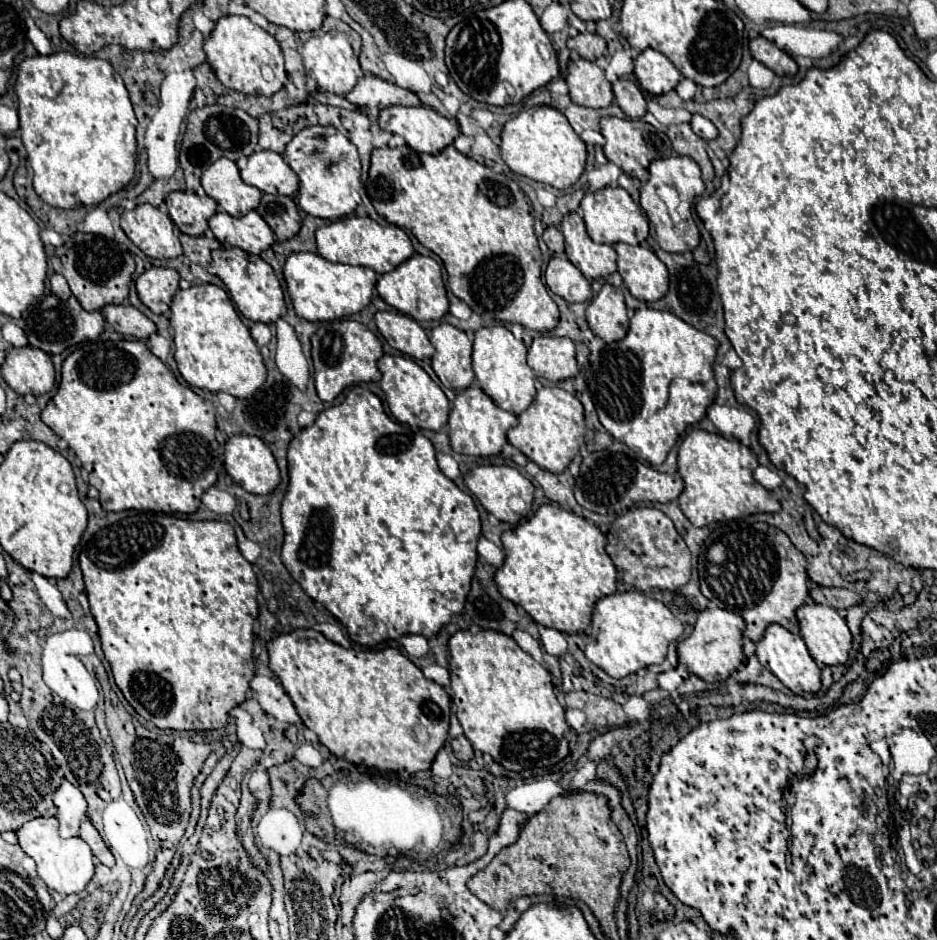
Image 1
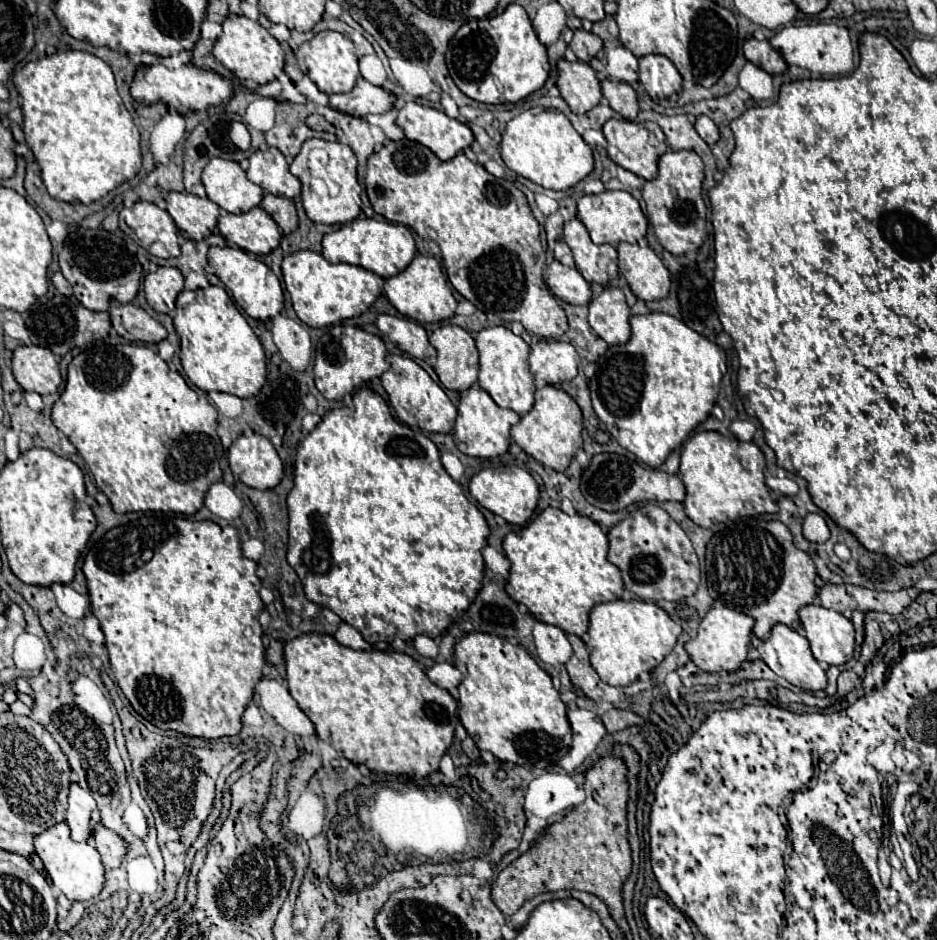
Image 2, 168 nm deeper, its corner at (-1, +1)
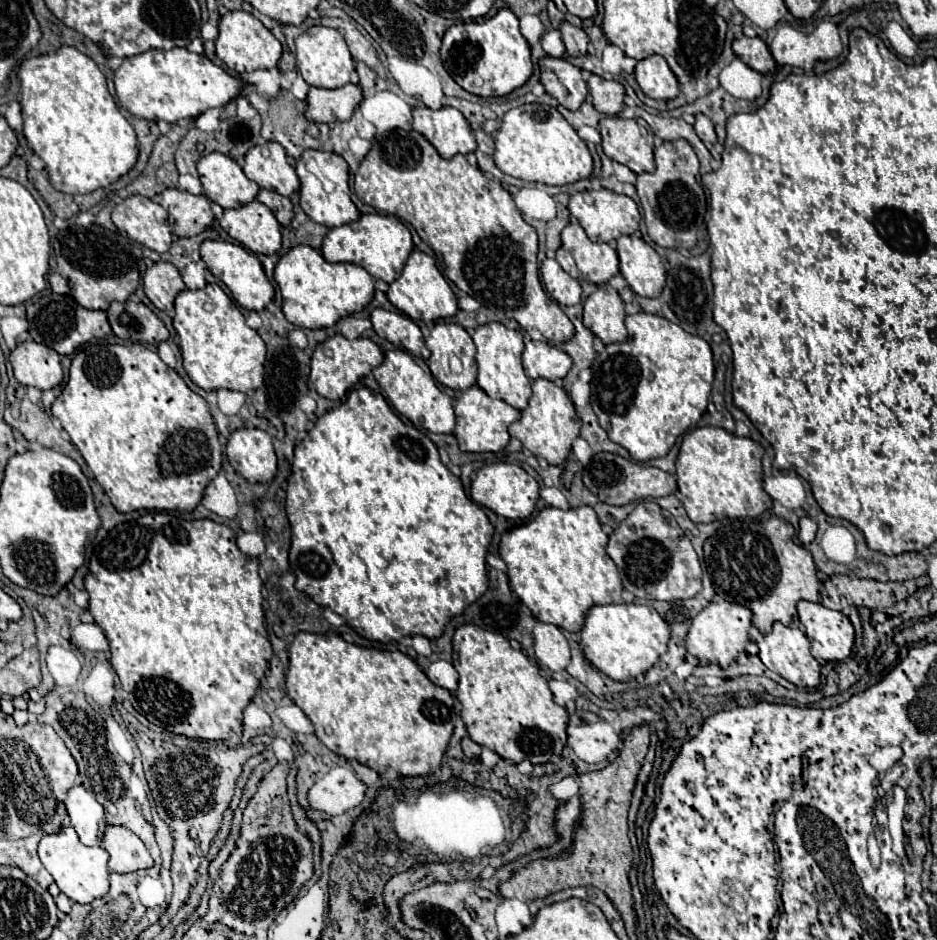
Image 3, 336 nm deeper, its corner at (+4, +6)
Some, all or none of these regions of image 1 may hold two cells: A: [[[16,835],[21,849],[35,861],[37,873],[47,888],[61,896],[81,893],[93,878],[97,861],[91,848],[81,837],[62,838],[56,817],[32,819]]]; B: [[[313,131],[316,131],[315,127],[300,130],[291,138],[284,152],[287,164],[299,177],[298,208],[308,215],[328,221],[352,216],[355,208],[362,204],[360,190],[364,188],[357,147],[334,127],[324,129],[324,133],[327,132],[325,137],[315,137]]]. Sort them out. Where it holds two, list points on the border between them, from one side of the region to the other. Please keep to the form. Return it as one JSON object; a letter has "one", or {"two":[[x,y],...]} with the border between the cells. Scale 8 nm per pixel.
{"A":"one","B":"one"}

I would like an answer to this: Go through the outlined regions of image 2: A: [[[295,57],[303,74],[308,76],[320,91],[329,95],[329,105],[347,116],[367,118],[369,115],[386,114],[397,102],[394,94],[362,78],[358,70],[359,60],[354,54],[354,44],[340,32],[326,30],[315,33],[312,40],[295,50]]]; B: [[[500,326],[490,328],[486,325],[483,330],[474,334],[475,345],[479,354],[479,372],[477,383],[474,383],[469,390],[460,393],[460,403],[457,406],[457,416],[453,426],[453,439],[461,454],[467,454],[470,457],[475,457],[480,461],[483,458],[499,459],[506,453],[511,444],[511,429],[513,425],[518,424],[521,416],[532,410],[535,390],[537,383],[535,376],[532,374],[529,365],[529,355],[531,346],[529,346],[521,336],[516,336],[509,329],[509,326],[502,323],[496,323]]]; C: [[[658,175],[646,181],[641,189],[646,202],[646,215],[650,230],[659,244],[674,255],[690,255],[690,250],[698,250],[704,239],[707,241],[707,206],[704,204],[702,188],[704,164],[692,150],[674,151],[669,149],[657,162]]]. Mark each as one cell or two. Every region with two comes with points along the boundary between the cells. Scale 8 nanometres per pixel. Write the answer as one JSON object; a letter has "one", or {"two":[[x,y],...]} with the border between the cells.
{"A":{"two":[[360,75],[348,91],[331,93],[329,95]]},"B":{"two":[[477,382],[500,406],[513,409],[520,416]]},"C":"one"}

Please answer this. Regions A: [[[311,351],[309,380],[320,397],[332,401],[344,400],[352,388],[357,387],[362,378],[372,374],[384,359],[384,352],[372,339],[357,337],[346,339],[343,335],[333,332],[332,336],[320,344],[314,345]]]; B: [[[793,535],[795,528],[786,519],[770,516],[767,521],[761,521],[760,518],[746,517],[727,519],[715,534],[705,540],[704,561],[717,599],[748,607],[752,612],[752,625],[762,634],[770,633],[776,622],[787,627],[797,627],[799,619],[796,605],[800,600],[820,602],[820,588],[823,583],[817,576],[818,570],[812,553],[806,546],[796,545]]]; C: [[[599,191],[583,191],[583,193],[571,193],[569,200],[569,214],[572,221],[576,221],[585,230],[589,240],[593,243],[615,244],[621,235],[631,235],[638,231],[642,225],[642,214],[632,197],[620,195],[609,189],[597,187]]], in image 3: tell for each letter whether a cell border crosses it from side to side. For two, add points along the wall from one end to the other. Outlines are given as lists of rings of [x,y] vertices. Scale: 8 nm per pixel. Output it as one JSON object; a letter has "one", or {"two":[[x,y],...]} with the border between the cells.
{"A":"one","B":"one","C":"one"}

